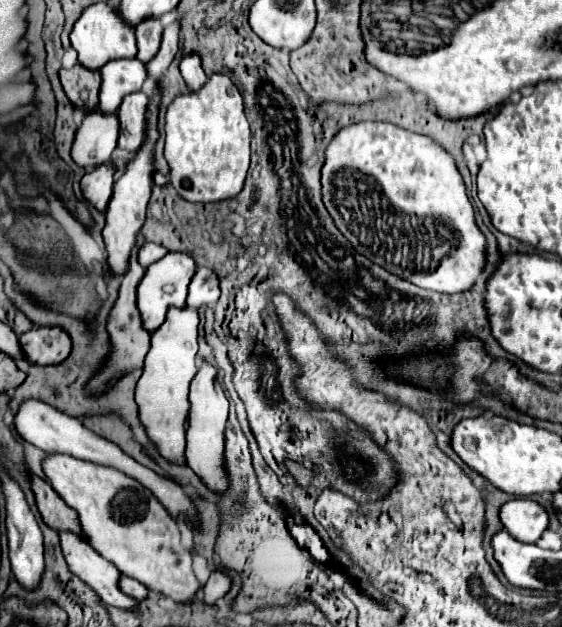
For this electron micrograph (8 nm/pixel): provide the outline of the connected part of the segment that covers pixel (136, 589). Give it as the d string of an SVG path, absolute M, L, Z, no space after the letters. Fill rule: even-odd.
M122 576L122 580L120 580L120 588L126 592L126 594L130 594L130 596L134 596L136 600L146 600L148 596L150 596L150 590L142 584L142 582L138 582L138 580L132 580L132 578L128 578L128 576Z

